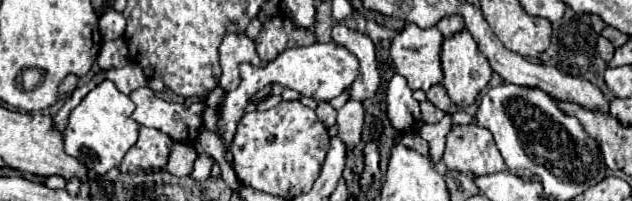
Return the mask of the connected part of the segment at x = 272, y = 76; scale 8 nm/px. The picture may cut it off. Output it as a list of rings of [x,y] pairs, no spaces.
[[[315,42],[315,44],[303,46],[303,48],[287,48],[285,52],[281,52],[275,60],[267,62],[265,66],[241,64],[239,68],[241,68],[241,84],[235,90],[227,92],[223,102],[217,108],[217,114],[219,114],[217,134],[223,140],[225,152],[231,148],[235,128],[245,114],[245,106],[253,100],[253,96],[259,90],[263,90],[265,86],[271,86],[271,84],[281,84],[283,88],[297,90],[299,94],[309,96],[313,100],[331,100],[353,84],[353,80],[357,78],[357,72],[359,72],[359,62],[347,48],[335,46],[333,42],[327,42],[327,44]]]

